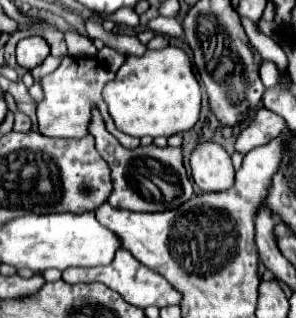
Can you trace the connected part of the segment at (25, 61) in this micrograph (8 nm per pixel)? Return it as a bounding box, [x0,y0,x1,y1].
[16,36,50,70]

